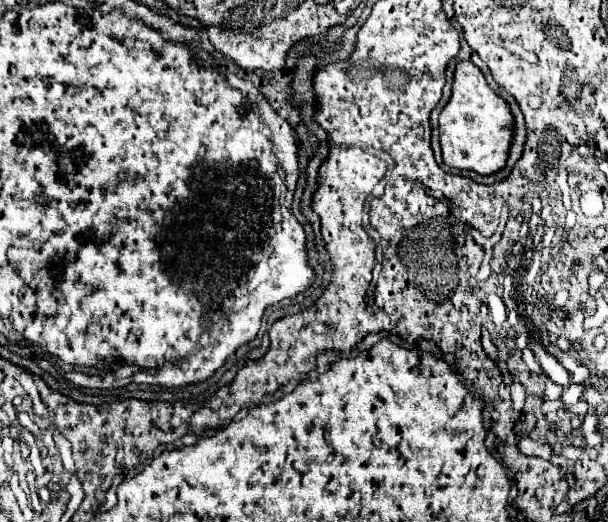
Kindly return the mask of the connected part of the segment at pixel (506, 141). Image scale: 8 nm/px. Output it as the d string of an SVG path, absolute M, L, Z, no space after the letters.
M460 61L454 71L452 97L440 113L442 159L448 167L494 175L506 167L514 139L514 115L504 97L496 95L472 61Z

